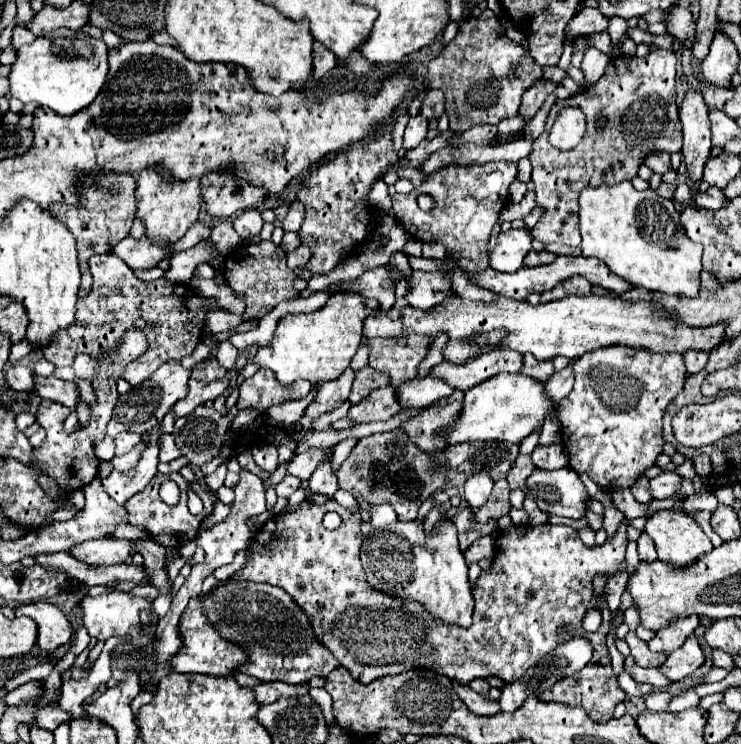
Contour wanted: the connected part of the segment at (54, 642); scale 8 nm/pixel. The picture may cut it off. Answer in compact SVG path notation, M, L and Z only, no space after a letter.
M32 602L14 608L16 616L30 616L38 622L38 646L46 652L54 652L72 640L72 624L50 602Z

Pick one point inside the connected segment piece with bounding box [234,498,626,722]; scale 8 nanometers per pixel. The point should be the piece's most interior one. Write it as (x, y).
(529, 600)

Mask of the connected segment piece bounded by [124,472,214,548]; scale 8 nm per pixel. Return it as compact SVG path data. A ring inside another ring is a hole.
M174 472L174 474L156 474L142 492L134 494L134 496L124 504L124 508L126 508L126 512L128 512L128 514L126 514L128 524L146 530L146 532L150 534L150 538L156 540L158 544L162 544L164 548L180 548L182 544L194 540L194 538L198 536L198 532L200 532L202 520L204 520L204 518L212 512L212 508L214 508L214 498L212 498L200 484L194 484L192 488L194 488L194 492L198 494L198 498L204 502L204 510L202 510L198 516L192 516L190 510L188 510L188 506L186 506L186 502L188 502L188 498L186 498L186 486L188 486L188 482L186 482L180 474L176 474L176 472ZM166 480L174 480L174 482L180 486L180 502L178 502L174 508L168 508L168 506L160 500L160 496L158 496L158 488L160 488L160 484L166 482Z

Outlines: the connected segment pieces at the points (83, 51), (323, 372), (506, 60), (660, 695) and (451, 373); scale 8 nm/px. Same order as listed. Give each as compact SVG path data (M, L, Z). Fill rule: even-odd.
M56 28L18 49L18 60L12 64L8 78L14 98L22 102L38 102L62 116L70 116L86 108L98 96L106 76L108 48L100 38L90 38L82 30Z
M354 292L334 294L322 310L310 314L288 314L278 322L272 348L260 348L254 356L254 364L270 368L280 384L288 386L298 378L316 382L334 380L346 370L352 356L362 342L362 326L368 316L380 310L380 304L372 298L364 298Z
M484 10L478 18L464 20L458 36L428 64L426 74L426 86L428 88L440 88L446 94L446 116L450 120L452 132L464 132L478 124L498 124L504 118L516 116L520 108L522 94L542 78L544 68L536 64L528 50L516 42L512 42L506 36L504 26L500 24L498 16L492 10Z
M666 690L652 692L650 696L646 696L646 708L652 710L652 712L660 712L660 710L666 710L670 700L672 700L672 694L666 692Z
M492 350L490 354L484 354L474 362L466 362L466 366L450 366L450 362L442 362L434 366L430 374L446 378L450 386L466 392L496 374L502 372L520 374L520 370L522 370L522 354L514 350Z

